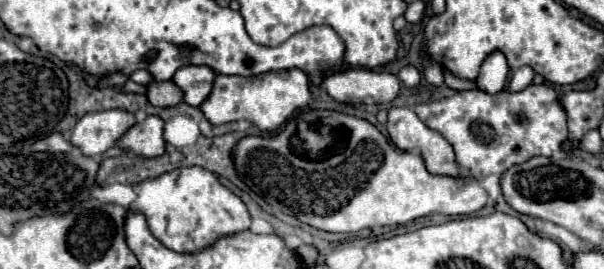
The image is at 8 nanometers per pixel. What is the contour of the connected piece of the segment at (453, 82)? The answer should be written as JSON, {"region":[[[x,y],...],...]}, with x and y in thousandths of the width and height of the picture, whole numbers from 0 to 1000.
{"region":[[[735,271],[735,286],[738,286],[738,316],[745,323],[745,331],[781,331],[781,323],[788,323],[781,301],[772,301],[772,294],[762,294],[762,286],[752,286],[748,271]]]}

